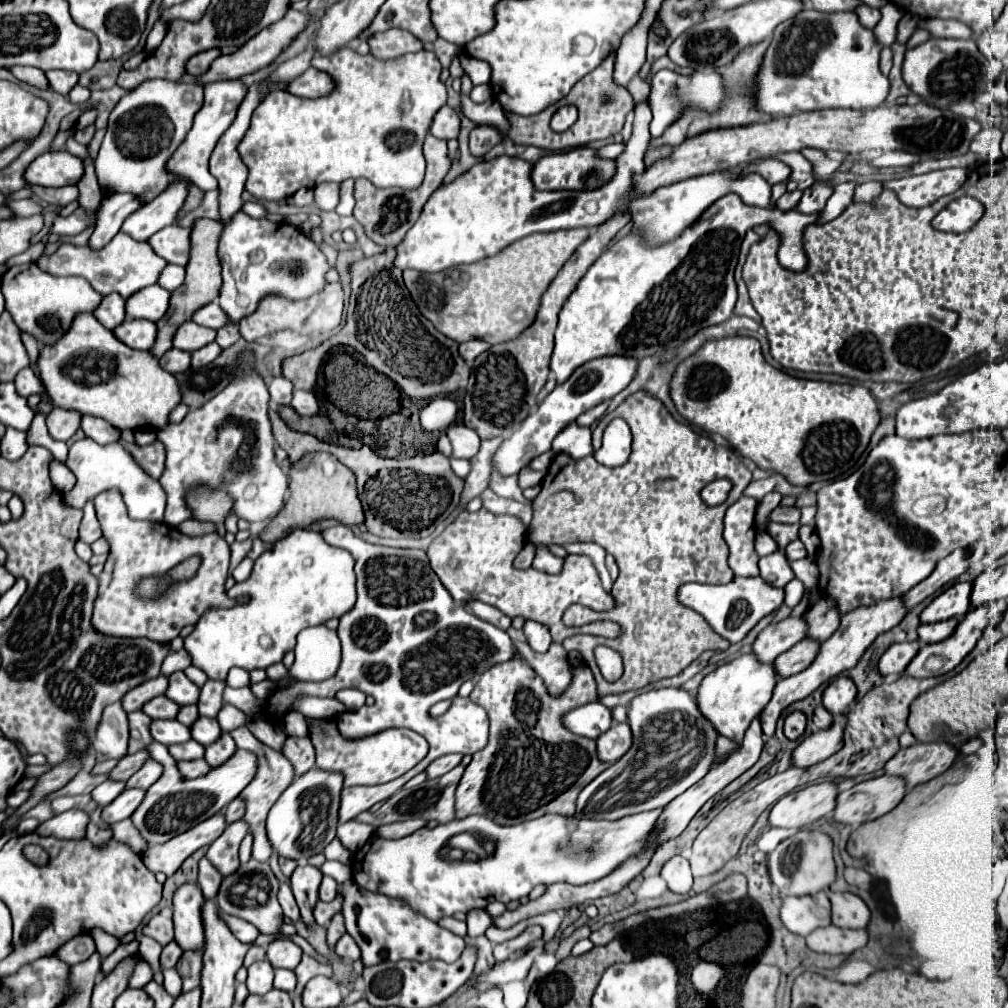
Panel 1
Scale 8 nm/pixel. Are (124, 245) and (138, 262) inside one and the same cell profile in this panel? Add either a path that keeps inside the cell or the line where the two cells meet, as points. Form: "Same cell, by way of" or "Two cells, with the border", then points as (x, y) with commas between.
Same cell, by way of (127, 256)

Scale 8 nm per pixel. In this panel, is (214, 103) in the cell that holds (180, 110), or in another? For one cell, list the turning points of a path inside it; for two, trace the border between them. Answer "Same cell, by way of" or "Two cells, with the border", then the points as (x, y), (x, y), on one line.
Two cells, with the border (183, 180), (181, 175), (168, 171), (168, 163), (177, 151), (177, 148), (185, 141), (187, 134), (191, 131), (197, 112), (203, 107), (204, 85)

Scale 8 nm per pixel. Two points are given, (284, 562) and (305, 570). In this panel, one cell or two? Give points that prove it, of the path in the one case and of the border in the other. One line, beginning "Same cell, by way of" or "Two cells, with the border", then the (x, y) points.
Same cell, by way of (297, 561)

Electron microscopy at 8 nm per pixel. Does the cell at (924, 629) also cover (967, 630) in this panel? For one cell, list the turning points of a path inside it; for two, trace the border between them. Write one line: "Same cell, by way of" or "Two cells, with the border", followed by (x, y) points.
Two cells, with the border (923, 644), (934, 644), (946, 640), (956, 630), (956, 627), (959, 625), (959, 622)

